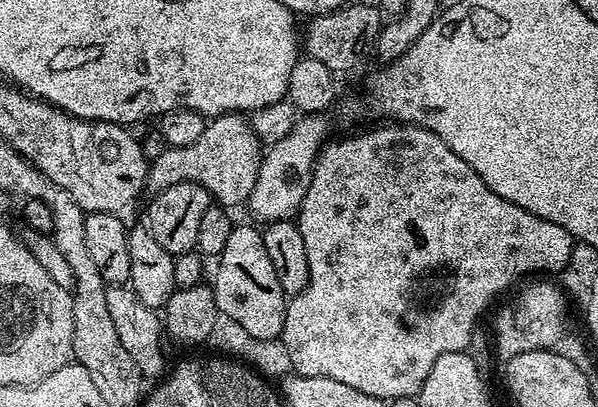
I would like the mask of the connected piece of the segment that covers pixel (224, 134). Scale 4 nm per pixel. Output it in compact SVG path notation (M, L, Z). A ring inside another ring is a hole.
M225 113L212 118L195 143L187 143L187 147L166 147L163 155L152 158L145 189L156 195L167 191L167 187L175 187L175 183L199 183L218 206L244 206L251 191L255 191L262 158L263 146L248 120L239 113Z

